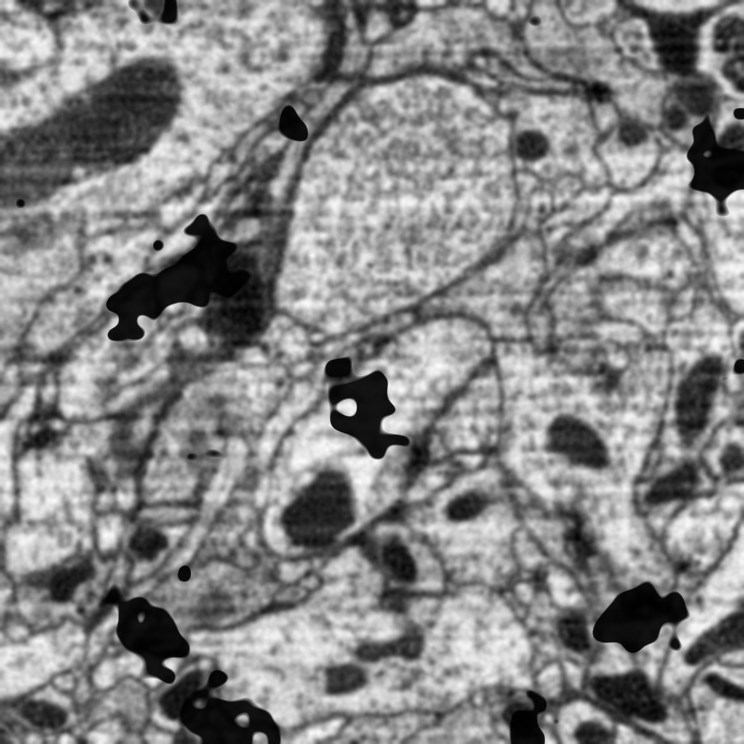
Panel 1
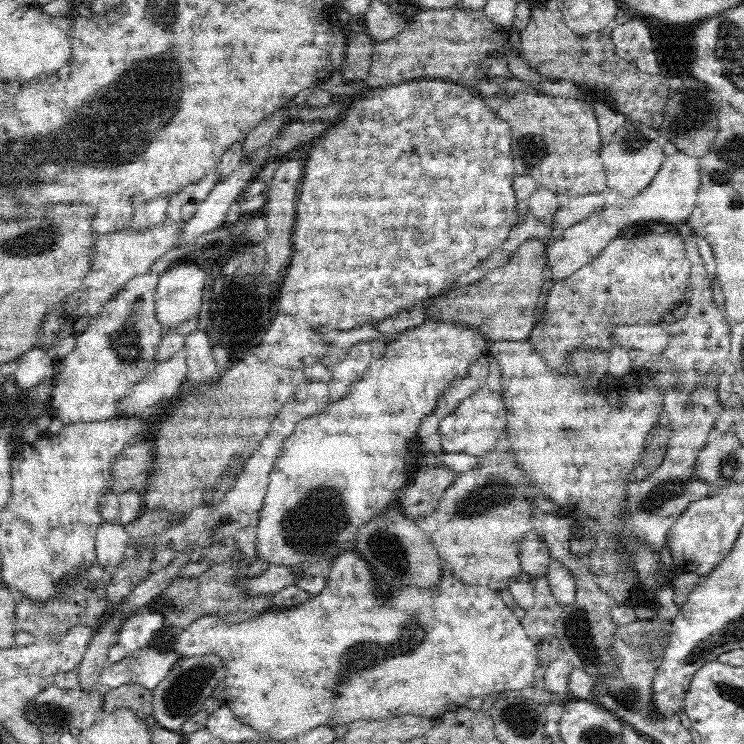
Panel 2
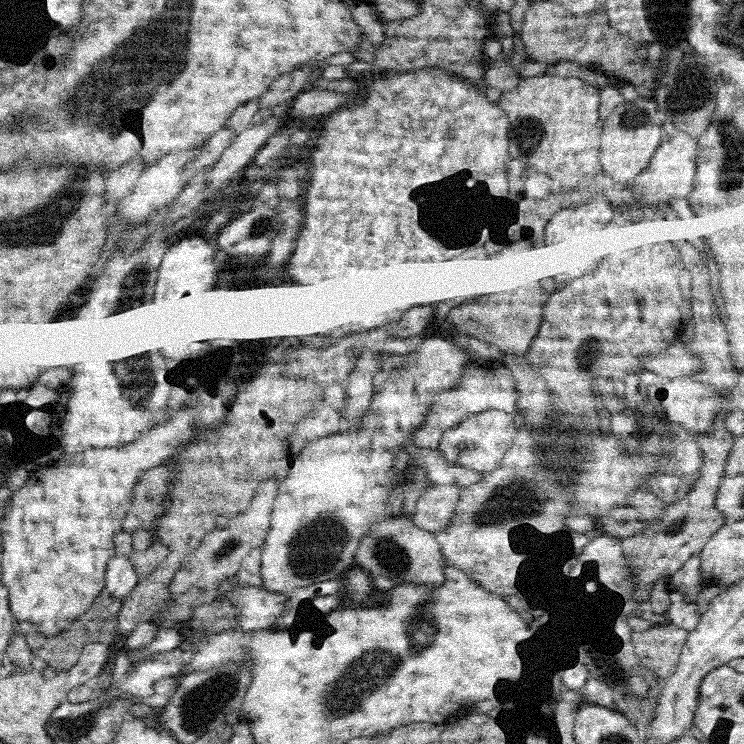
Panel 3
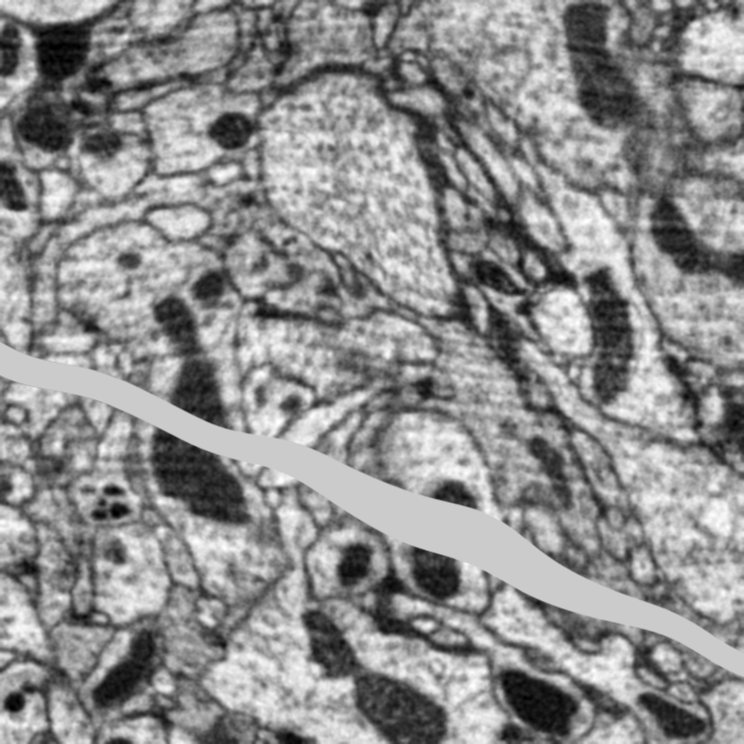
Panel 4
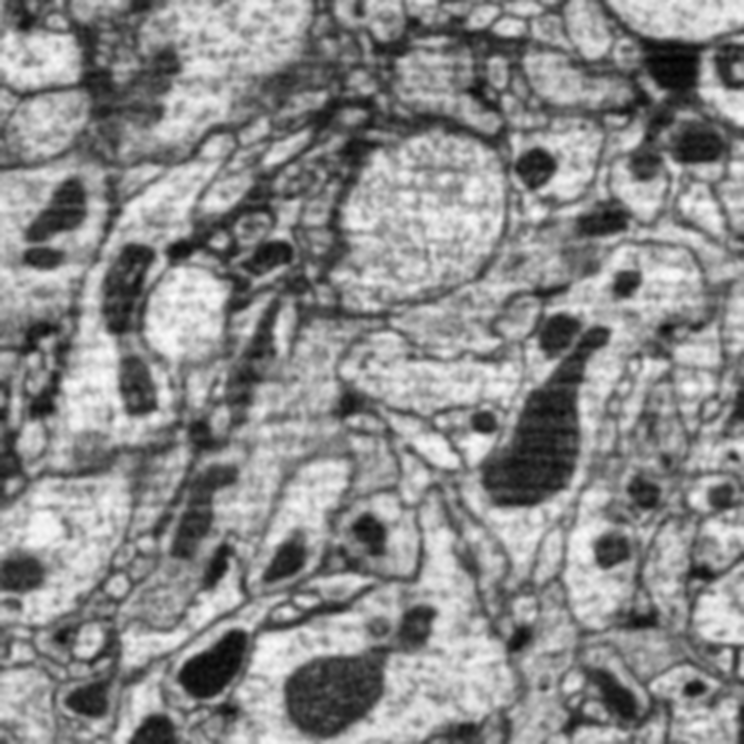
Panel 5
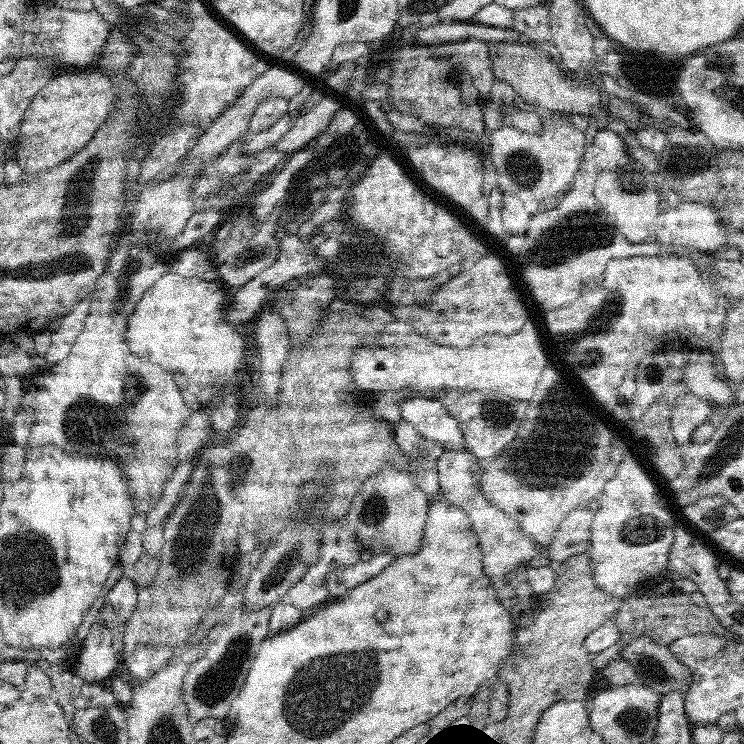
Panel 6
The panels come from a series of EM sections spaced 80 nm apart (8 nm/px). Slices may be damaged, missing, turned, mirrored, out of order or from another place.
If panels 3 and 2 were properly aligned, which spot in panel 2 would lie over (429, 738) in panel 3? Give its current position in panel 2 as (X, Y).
(418, 735)

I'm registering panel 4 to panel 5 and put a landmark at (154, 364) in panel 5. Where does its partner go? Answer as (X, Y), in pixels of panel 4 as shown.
(591, 371)

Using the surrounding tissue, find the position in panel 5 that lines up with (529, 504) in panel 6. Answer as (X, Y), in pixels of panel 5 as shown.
(516, 521)

